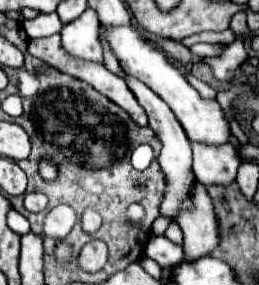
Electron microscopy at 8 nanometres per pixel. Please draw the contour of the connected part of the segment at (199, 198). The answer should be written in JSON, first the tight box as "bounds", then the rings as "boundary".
{"bounds":[178,182,218,260],"boundary":[[[198,182],[194,186],[194,204],[196,204],[196,208],[192,212],[184,212],[178,216],[178,224],[184,232],[184,256],[186,256],[186,260],[206,256],[218,244],[218,230],[216,230],[216,216],[212,210],[212,200],[210,200],[206,188]]]}

